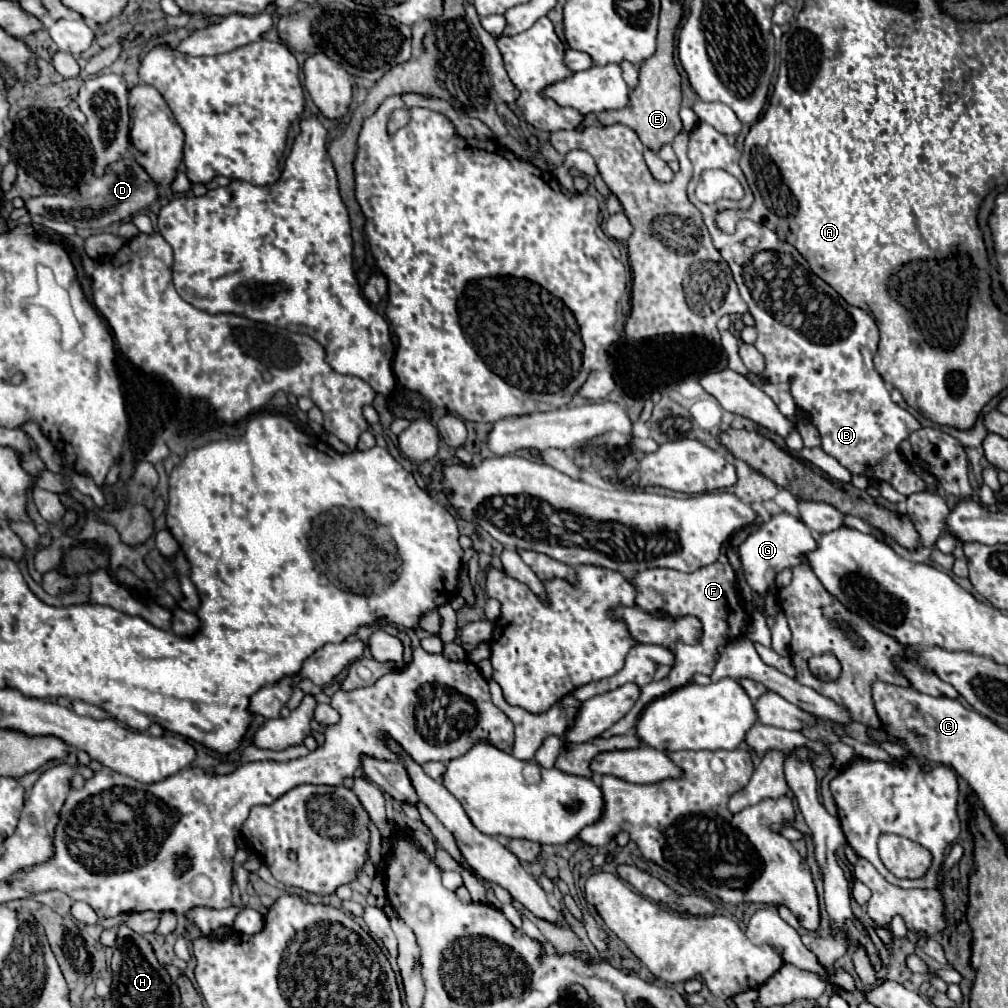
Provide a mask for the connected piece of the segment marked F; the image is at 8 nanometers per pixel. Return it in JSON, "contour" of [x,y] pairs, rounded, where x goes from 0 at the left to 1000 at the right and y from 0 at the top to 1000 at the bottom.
{"contour":[[[710,558],[710,560],[694,563],[694,567],[687,567],[687,569],[671,567],[667,563],[645,563],[645,565],[633,567],[625,575],[631,583],[631,601],[635,605],[639,605],[641,609],[667,611],[667,613],[690,611],[690,613],[694,613],[694,617],[698,621],[698,631],[696,631],[696,639],[692,639],[692,641],[681,641],[675,635],[671,635],[669,641],[665,643],[669,649],[669,663],[665,665],[665,669],[655,677],[645,677],[645,679],[637,681],[635,690],[633,690],[631,698],[627,700],[627,704],[619,712],[615,712],[607,722],[603,722],[597,730],[627,726],[627,722],[629,722],[635,706],[641,702],[641,698],[683,679],[690,667],[704,671],[710,661],[710,655],[714,651],[714,643],[720,641],[724,635],[738,631],[740,623],[742,623],[742,607],[734,597],[736,591],[732,585],[732,581],[734,581],[732,567],[724,560]]]}

